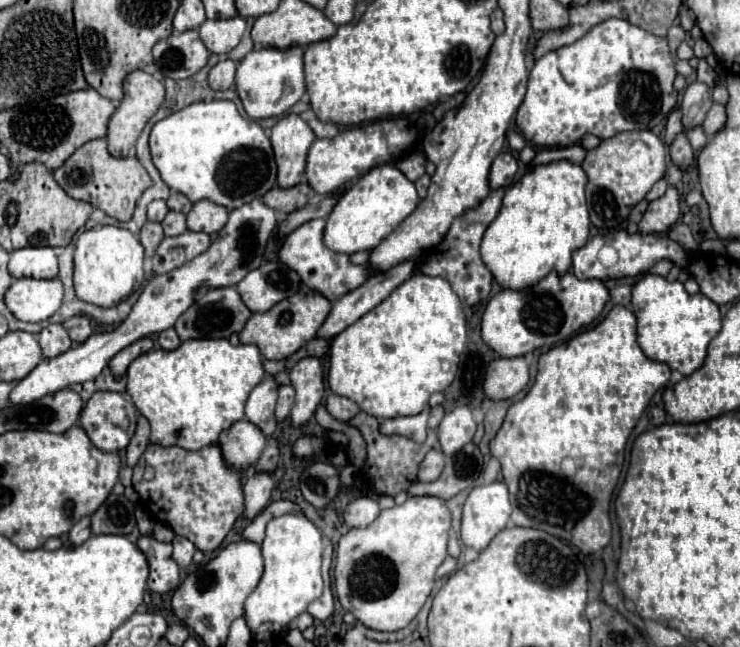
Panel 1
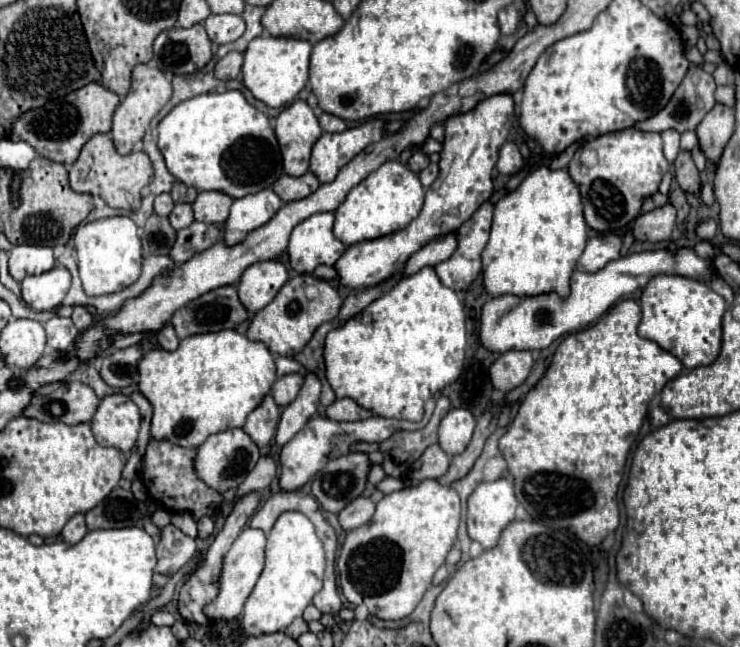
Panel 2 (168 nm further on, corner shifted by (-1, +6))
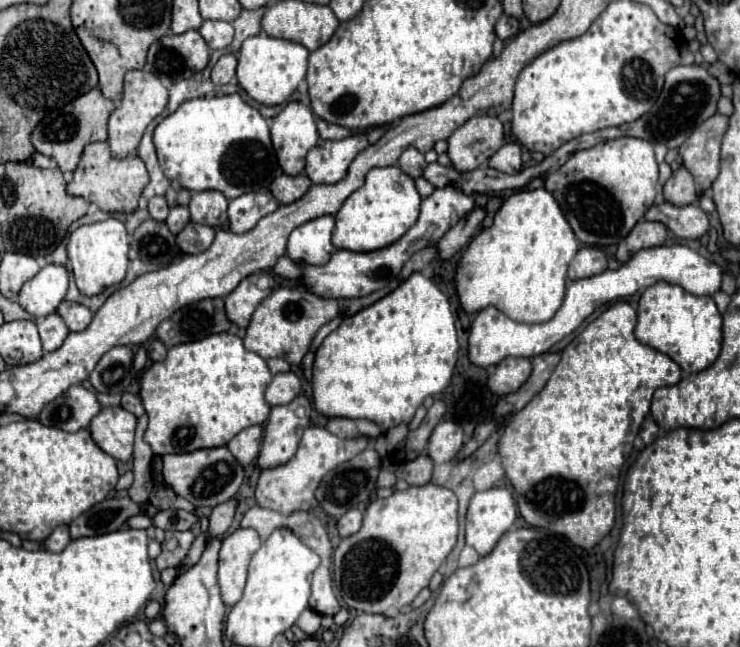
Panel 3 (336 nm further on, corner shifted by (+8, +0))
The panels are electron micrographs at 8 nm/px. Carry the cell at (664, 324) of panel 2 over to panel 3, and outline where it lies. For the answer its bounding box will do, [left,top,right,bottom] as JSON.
[637,281,721,373]

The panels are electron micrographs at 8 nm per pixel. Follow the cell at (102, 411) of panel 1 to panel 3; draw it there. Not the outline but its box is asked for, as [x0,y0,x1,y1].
[91,407,137,461]

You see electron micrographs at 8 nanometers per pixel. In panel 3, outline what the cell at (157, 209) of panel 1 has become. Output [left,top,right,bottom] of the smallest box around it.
[149,197,169,221]

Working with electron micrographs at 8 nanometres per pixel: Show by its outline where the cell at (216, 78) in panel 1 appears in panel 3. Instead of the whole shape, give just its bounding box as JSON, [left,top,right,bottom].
[211,53,237,85]

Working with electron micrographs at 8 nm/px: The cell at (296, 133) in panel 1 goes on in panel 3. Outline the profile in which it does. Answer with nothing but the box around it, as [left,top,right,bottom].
[271,101,319,177]

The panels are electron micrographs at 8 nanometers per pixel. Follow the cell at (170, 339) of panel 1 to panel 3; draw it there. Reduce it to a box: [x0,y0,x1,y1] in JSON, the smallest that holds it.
[149,337,167,361]

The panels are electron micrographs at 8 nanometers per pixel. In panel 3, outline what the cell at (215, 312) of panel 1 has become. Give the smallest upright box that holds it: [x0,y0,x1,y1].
[157,297,231,347]

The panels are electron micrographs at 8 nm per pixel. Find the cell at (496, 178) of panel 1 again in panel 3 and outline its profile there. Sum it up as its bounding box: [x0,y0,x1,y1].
[489,143,521,173]

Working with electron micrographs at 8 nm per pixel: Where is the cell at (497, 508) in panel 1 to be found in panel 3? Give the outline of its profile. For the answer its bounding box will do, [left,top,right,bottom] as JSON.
[465,487,517,555]

